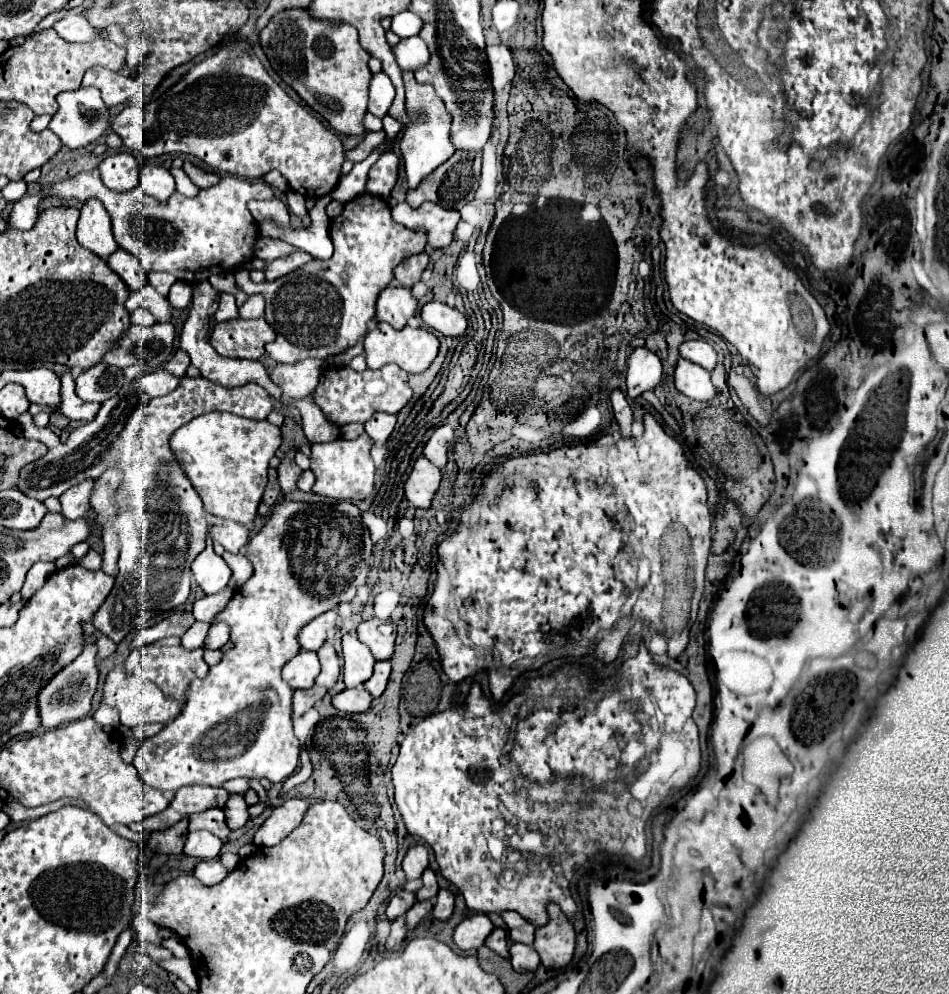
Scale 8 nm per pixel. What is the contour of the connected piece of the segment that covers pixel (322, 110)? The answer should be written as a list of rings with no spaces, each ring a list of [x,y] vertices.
[[[288,9],[274,15],[272,21],[262,29],[260,43],[282,81],[290,85],[316,113],[320,113],[338,135],[366,135],[364,115],[368,107],[368,83],[372,79],[368,69],[370,53],[358,43],[358,31],[352,25],[316,21],[308,17],[306,9]]]

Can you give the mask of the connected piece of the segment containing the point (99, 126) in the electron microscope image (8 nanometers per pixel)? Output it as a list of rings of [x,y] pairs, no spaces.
[[[78,87],[74,91],[62,91],[58,97],[58,113],[52,117],[48,129],[52,129],[64,145],[70,149],[80,149],[86,147],[100,137],[106,135],[106,131],[112,129],[112,109],[106,107],[100,89],[96,87]]]

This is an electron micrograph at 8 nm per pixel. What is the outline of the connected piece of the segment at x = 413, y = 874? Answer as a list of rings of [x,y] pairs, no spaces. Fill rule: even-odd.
[[[418,845],[418,847],[412,847],[408,849],[404,861],[402,861],[402,871],[406,875],[406,879],[420,879],[424,869],[428,867],[428,849]]]

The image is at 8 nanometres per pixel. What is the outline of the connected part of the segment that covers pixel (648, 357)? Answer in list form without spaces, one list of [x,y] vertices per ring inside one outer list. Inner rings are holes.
[[[636,347],[628,355],[628,369],[626,369],[626,385],[628,385],[628,397],[636,399],[644,391],[656,389],[656,385],[662,381],[662,365],[660,359],[644,349]]]

